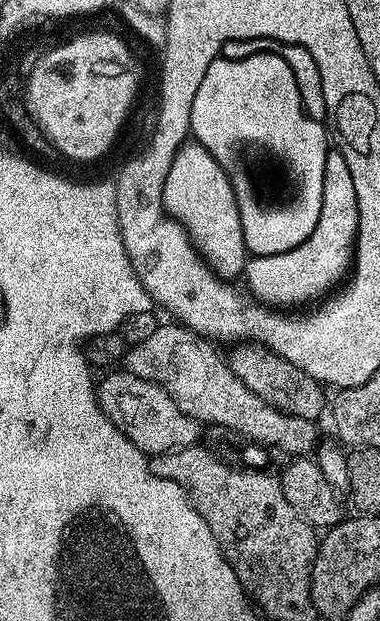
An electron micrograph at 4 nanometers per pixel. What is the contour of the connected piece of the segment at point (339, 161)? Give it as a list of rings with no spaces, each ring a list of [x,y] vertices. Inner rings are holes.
[[[335,149],[327,155],[322,196],[318,223],[306,241],[278,255],[247,260],[244,281],[247,281],[259,302],[270,307],[298,305],[320,296],[347,278],[358,238],[359,200],[356,199],[356,187],[347,160]]]

